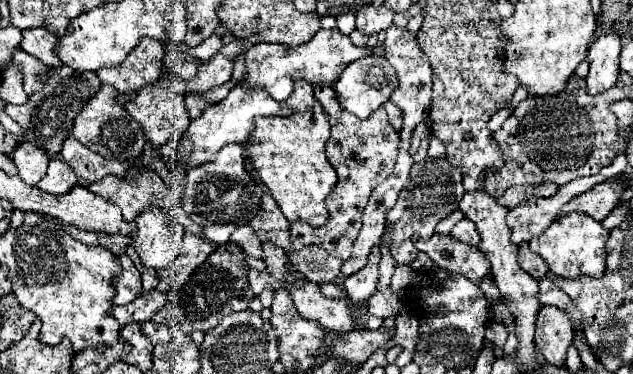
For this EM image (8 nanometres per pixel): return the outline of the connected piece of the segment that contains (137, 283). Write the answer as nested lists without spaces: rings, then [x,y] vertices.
[[[123,254],[119,256],[121,260],[121,266],[123,266],[123,272],[117,274],[117,278],[113,280],[115,282],[115,304],[125,304],[125,302],[131,302],[135,300],[137,296],[141,296],[143,288],[141,288],[141,274],[139,270],[135,268],[133,260]]]

